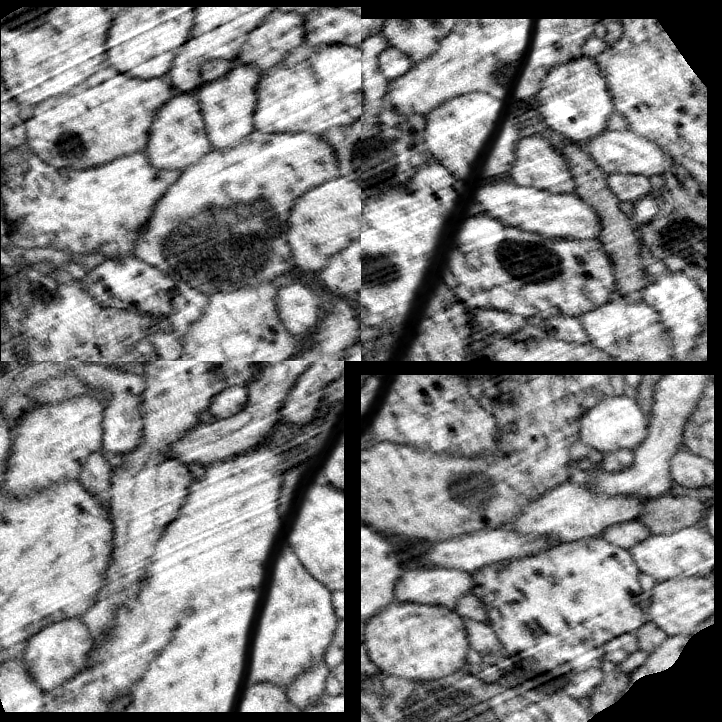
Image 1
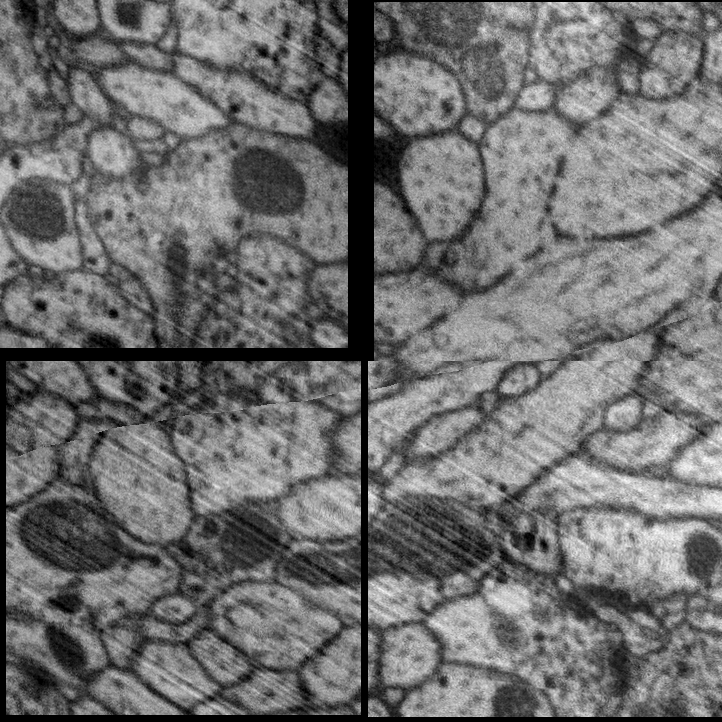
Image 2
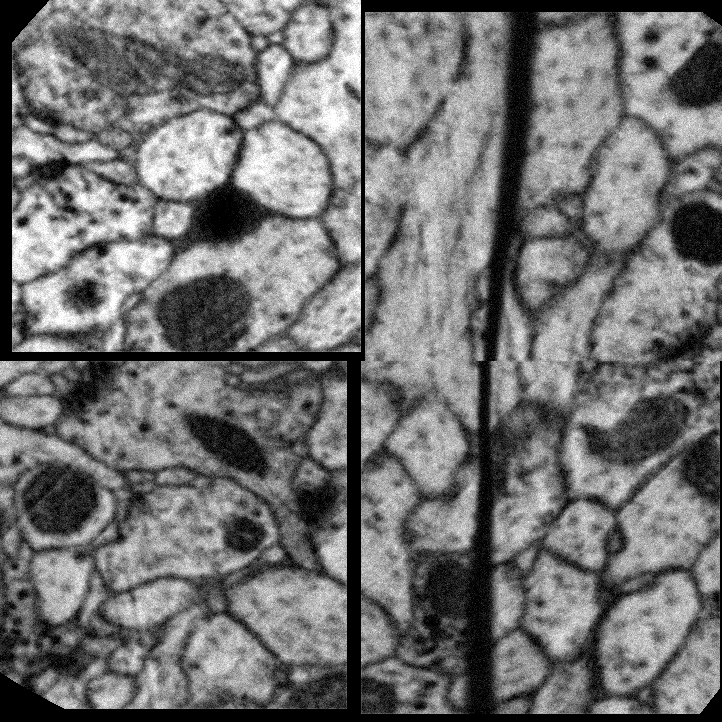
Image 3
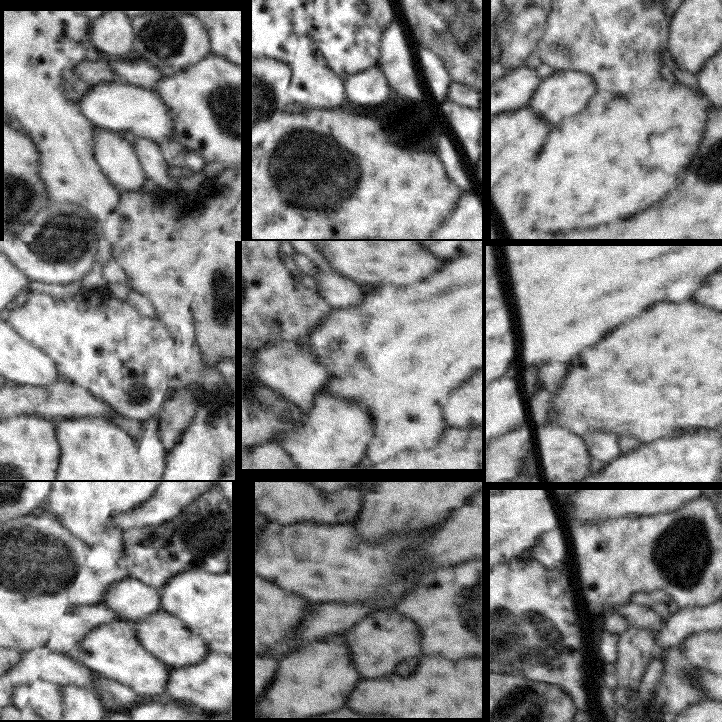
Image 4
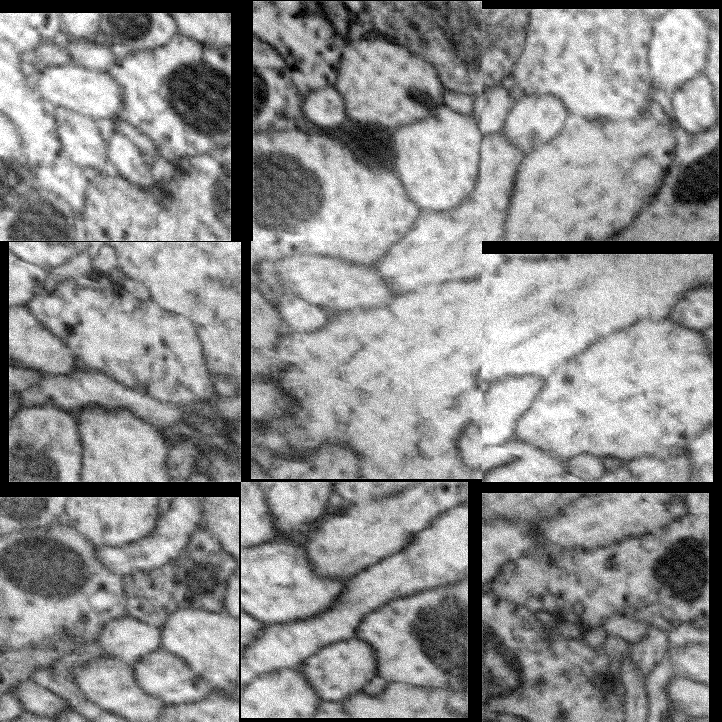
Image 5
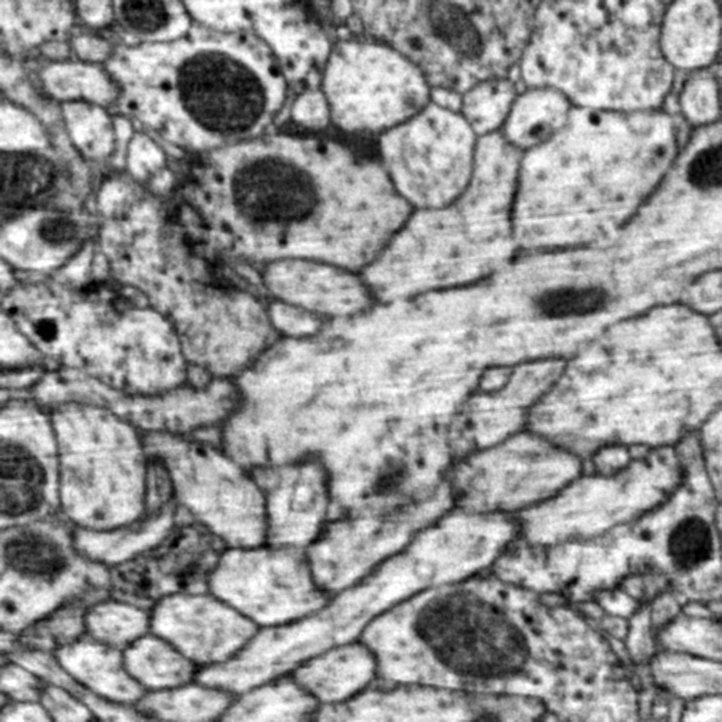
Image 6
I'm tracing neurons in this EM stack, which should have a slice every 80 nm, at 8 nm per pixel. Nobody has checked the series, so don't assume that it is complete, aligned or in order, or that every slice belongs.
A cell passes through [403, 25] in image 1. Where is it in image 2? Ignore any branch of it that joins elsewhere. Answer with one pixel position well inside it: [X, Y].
[123, 641]

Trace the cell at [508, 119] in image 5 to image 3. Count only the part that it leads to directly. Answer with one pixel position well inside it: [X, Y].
[309, 37]

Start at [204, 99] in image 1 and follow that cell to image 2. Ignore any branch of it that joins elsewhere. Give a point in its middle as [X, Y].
[350, 664]

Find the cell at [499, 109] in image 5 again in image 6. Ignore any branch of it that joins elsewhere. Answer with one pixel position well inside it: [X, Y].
[488, 107]

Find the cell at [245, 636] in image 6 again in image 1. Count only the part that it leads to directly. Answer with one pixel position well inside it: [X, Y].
[291, 98]

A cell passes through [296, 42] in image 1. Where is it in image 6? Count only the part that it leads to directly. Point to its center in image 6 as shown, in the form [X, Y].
[191, 705]

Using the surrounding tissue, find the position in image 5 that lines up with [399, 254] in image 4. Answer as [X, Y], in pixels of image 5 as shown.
[371, 283]

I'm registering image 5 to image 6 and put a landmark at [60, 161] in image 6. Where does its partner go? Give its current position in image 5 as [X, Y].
[42, 163]

